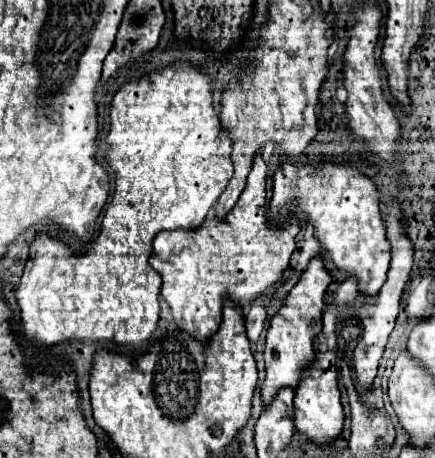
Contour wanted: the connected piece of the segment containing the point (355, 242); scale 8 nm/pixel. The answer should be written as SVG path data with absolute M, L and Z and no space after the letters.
M285 162L273 174L273 198L271 198L271 220L279 214L293 212L293 216L311 222L315 236L329 260L341 268L347 278L357 278L359 292L363 296L377 296L387 280L389 252L391 246L385 236L385 224L379 212L379 194L375 184L361 172L349 166L323 164L323 166L293 166Z

